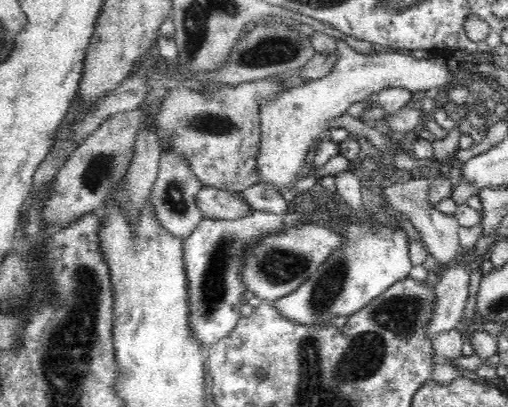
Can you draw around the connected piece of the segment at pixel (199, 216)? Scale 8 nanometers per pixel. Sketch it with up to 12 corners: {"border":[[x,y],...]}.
{"border":[[169,145],[149,197],[170,235],[187,238],[204,219],[204,186]]}

